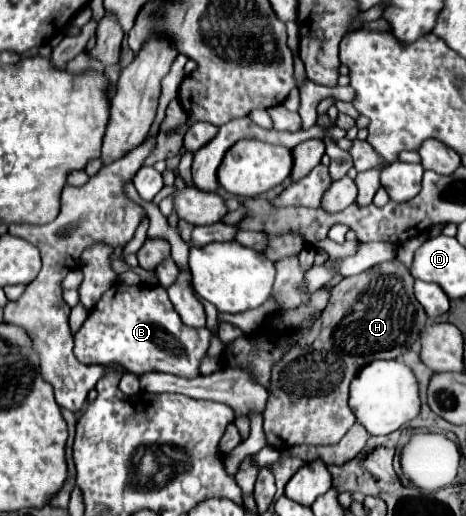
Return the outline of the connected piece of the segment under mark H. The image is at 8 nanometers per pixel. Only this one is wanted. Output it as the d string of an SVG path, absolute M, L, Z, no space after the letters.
M392 259L346 277L330 289L330 301L318 321L296 339L290 337L286 355L272 367L264 409L264 433L270 447L334 445L348 433L356 423L348 405L350 381L372 357L402 357L420 339L420 327L430 321L414 297L412 285L410 271Z

